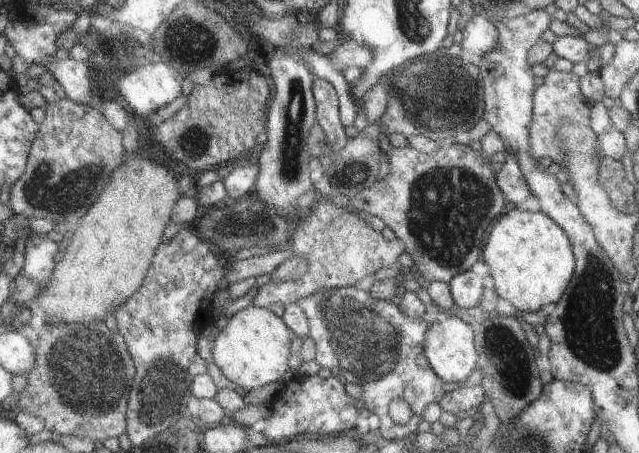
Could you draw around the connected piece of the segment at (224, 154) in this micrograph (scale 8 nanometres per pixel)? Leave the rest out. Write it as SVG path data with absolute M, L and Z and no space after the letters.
M256 68L238 70L236 72L222 70L214 75L214 79L206 85L192 85L192 90L187 96L188 101L170 119L155 127L153 138L174 154L174 159L185 163L190 172L202 173L207 169L218 169L223 165L247 156L256 145L256 137L266 129L266 115L268 103L272 97L272 87L268 77L256 71Z

